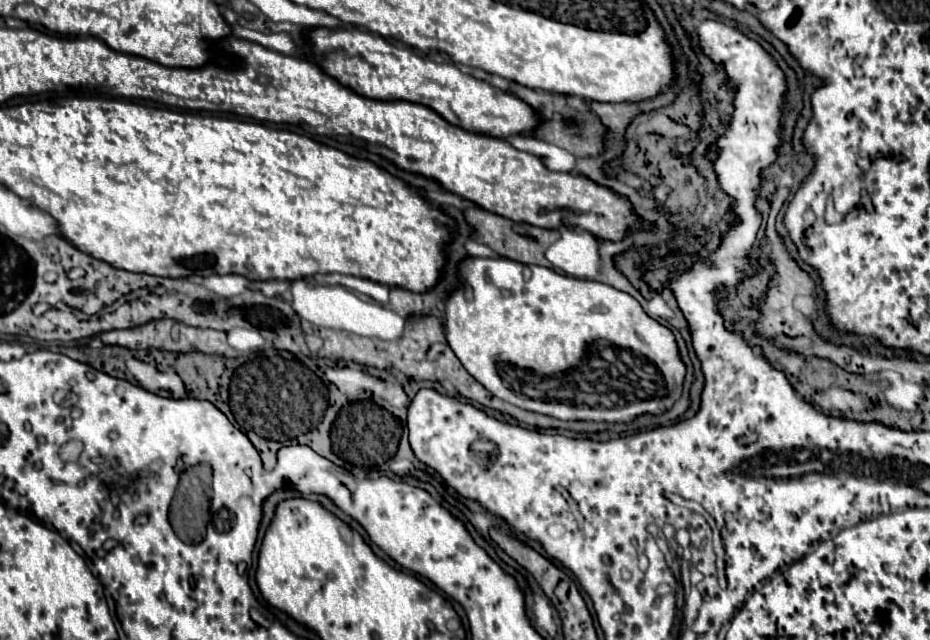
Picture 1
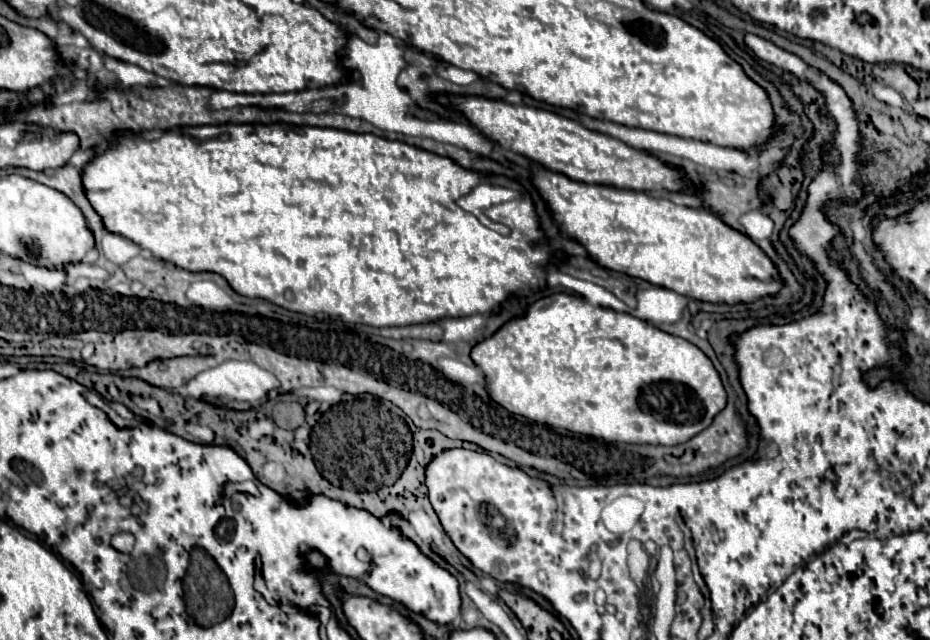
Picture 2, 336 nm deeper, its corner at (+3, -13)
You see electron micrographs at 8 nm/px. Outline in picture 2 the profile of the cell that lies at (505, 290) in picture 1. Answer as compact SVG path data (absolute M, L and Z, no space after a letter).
M556 293L556 295L536 299L534 303L528 305L528 309L522 317L512 317L494 335L490 335L488 339L476 343L472 347L470 357L486 377L486 391L488 391L490 399L494 399L498 405L506 407L510 413L522 415L522 417L526 417L530 421L536 421L536 423L542 423L542 425L560 427L560 429L580 433L580 435L590 435L594 439L620 441L620 443L678 445L678 443L688 441L690 437L694 437L702 429L706 429L712 423L712 417L726 405L726 391L722 387L718 371L714 369L712 361L696 345L688 343L682 337L660 331L654 325L650 325L644 319L638 319L630 313L620 313L620 311L612 311L612 309L606 309L606 307L598 307L592 301L584 299L584 297L574 297L574 295L566 295L566 293Z

